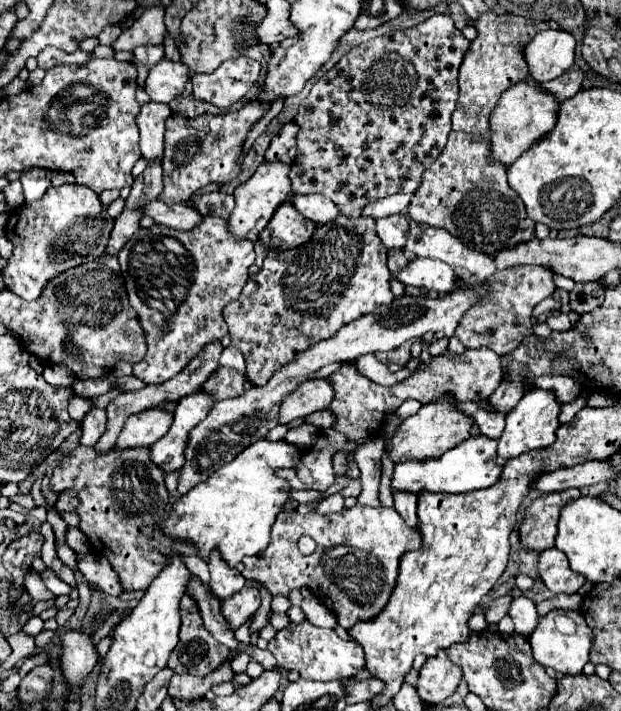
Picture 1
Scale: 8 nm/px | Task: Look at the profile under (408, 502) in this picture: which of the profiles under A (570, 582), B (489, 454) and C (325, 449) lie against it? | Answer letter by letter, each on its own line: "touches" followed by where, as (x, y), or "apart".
A: apart
B: touches (406, 492)
C: apart

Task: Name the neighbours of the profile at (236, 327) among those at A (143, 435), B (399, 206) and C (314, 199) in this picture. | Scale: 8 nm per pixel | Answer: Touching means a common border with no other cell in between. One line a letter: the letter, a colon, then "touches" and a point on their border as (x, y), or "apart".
A: apart
B: touches (369, 216)
C: touches (330, 220)

